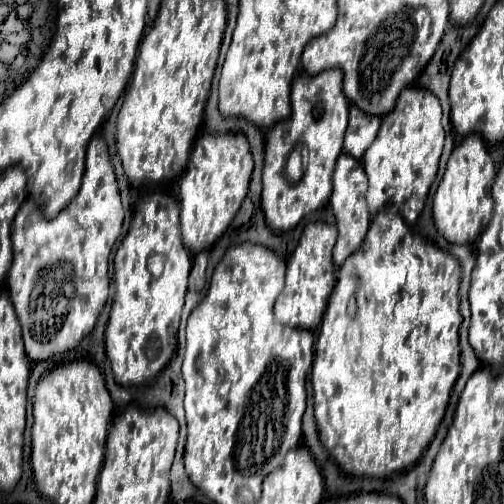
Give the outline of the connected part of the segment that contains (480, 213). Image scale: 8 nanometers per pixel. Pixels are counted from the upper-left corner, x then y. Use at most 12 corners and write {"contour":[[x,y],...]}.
{"contour":[[481,134],[455,146],[433,198],[439,234],[479,238],[493,214]]}

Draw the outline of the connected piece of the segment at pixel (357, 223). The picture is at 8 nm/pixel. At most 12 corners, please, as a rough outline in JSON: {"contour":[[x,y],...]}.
{"contour":[[341,154],[333,172],[331,208],[341,266],[369,228],[367,174]]}

